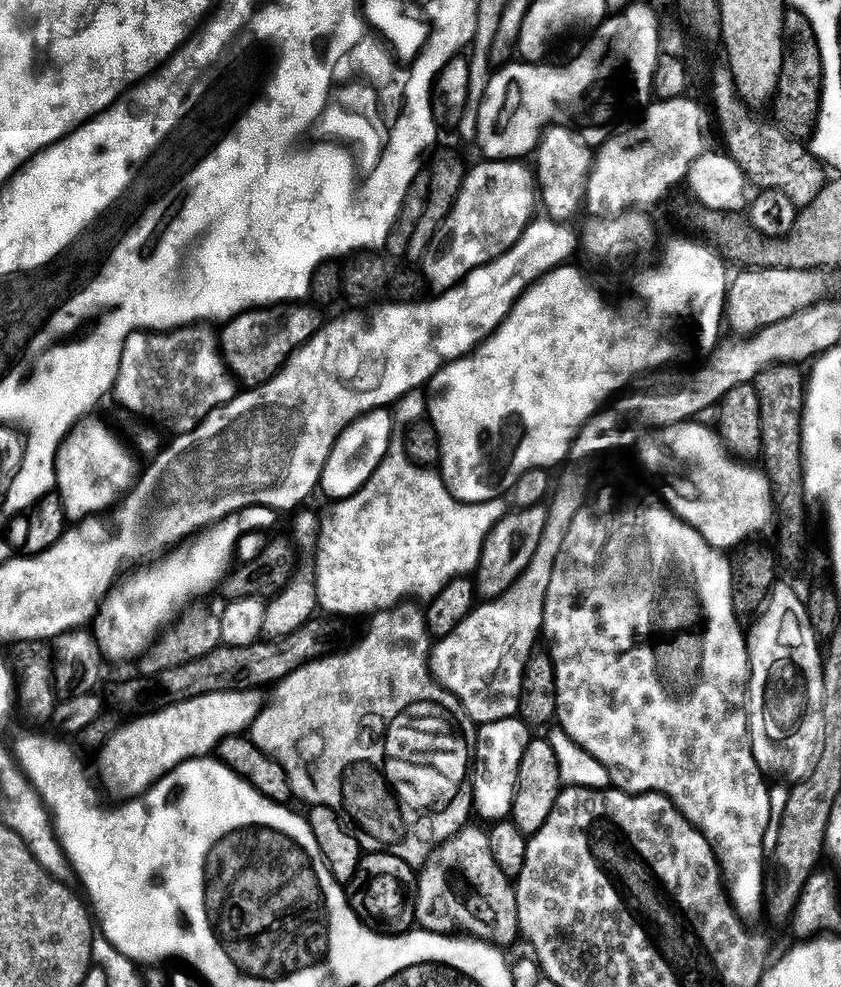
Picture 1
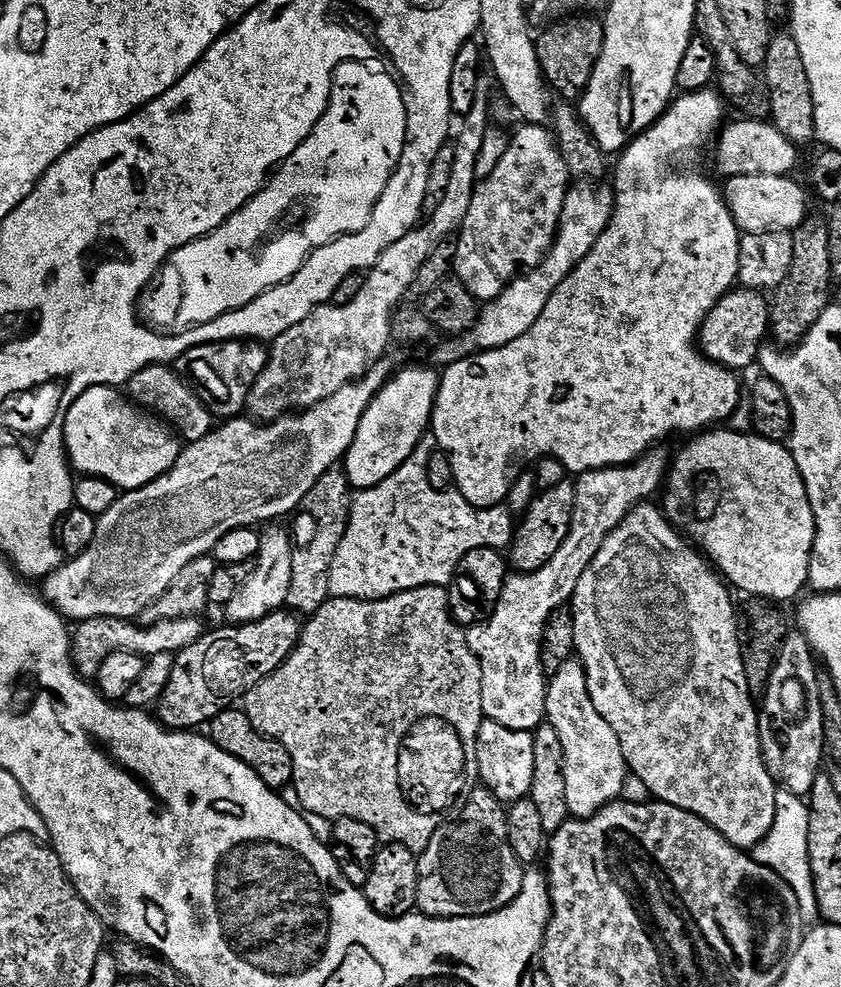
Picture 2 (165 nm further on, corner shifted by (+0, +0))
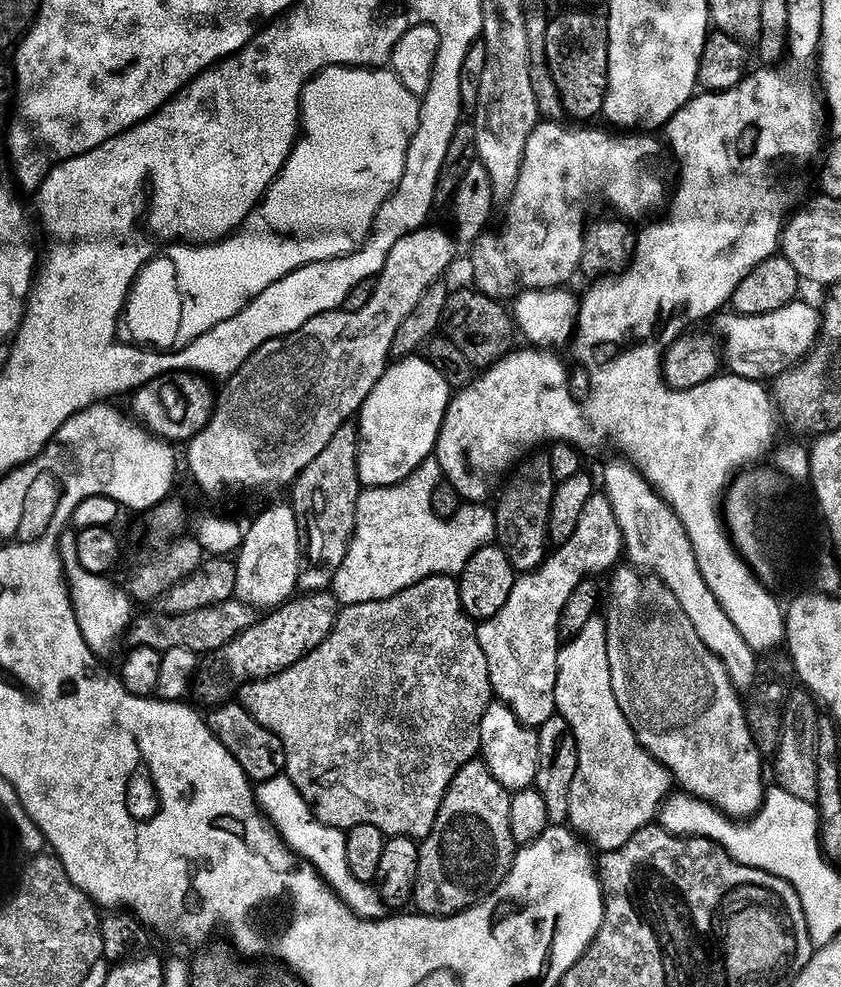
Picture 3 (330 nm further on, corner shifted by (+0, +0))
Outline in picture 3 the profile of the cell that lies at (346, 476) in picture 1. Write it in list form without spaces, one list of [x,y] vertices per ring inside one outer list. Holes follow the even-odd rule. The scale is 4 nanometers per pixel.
[[[431,359],[404,360],[401,364],[393,363],[389,366],[358,413],[361,485],[369,488],[393,488],[414,474],[421,462],[435,453],[436,442],[440,439],[440,431],[453,395],[444,373]]]

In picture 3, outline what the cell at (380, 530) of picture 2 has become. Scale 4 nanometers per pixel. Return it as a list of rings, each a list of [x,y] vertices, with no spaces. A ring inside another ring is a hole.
[[[429,458],[421,462],[418,470],[408,476],[401,484],[393,488],[369,488],[365,487],[358,498],[358,514],[356,515],[356,533],[352,536],[350,550],[346,554],[346,562],[336,575],[336,581],[332,583],[331,591],[341,605],[365,604],[366,602],[378,602],[414,586],[412,580],[418,583],[426,579],[424,572],[432,576],[432,560],[436,556],[428,556],[428,544],[420,540],[436,520],[434,510],[428,512],[428,496],[434,498],[434,490],[442,482],[440,462],[435,458]]]

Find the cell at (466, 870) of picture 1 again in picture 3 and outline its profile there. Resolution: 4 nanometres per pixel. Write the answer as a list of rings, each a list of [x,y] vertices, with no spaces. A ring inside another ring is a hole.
[[[483,759],[471,760],[456,773],[454,782],[449,786],[440,807],[434,830],[420,844],[418,862],[418,882],[414,904],[426,916],[447,918],[456,916],[479,904],[484,897],[498,887],[508,877],[512,861],[518,851],[518,845],[510,834],[510,802],[512,797],[507,788],[503,788],[494,778],[494,774]]]

